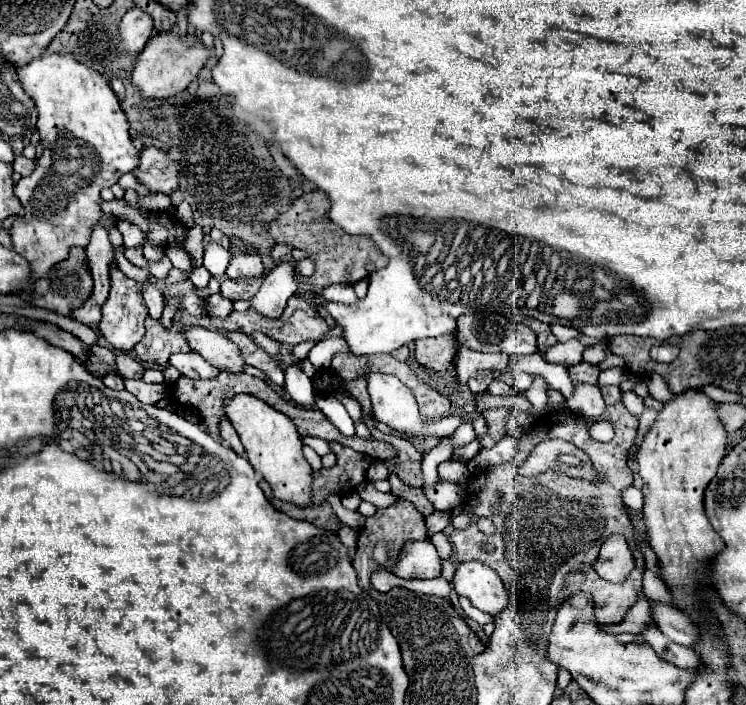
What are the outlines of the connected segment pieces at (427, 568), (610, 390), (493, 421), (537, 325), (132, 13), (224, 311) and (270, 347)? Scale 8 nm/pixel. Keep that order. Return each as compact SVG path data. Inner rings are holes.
M430 540L408 542L400 560L394 568L394 574L400 578L438 578L442 572L442 560Z
M598 386L606 404L616 404L622 398L622 390L618 386Z
M492 408L482 412L486 422L488 422L488 434L480 440L480 444L484 448L492 448L498 440L502 440L506 436L506 418L508 418L510 408Z
M524 318L524 324L526 326L530 326L534 332L536 332L536 336L538 336L538 340L540 340L540 350L544 350L546 352L546 348L550 348L550 346L554 346L558 340L556 340L556 336L552 334L552 330L550 330L550 326L548 324L544 324L544 322L538 322L538 320L534 320L534 318Z
M140 8L128 10L118 26L118 40L124 52L132 58L142 52L150 34L152 34L152 20L148 20L148 14L140 12Z
M214 294L206 300L206 310L212 314L212 316L218 316L218 318L226 318L230 312L232 312L232 302L222 298L220 294Z
M252 332L250 338L256 342L256 346L260 346L262 350L266 350L268 354L272 354L272 356L278 354L278 342L274 342L272 338L268 338L266 334L262 334L262 332Z

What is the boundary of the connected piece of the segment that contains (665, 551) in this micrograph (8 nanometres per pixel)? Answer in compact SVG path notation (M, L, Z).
M688 388L682 394L676 394L668 402L662 404L658 410L658 418L652 424L652 428L644 434L642 444L636 452L636 466L638 474L644 482L644 520L646 528L650 532L650 548L660 560L662 576L670 588L676 592L672 594L674 606L678 606L682 612L690 614L690 618L700 624L702 614L698 612L698 606L694 602L694 588L700 578L706 576L708 562L724 548L722 538L716 534L712 524L708 522L704 514L704 490L710 484L710 480L716 476L718 466L726 454L728 446L728 432L724 428L724 422L718 416L718 402L710 400L704 392L696 388Z

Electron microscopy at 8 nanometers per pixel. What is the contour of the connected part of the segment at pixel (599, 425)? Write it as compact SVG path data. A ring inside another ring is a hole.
M599 419L592 422L589 433L600 442L609 442L614 436L614 428L610 421Z

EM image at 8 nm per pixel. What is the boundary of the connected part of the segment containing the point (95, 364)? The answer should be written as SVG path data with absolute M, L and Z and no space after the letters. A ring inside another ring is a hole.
M92 344L86 350L86 360L82 362L86 372L92 372L94 376L106 376L106 374L114 374L114 366L116 366L116 356L112 350Z

